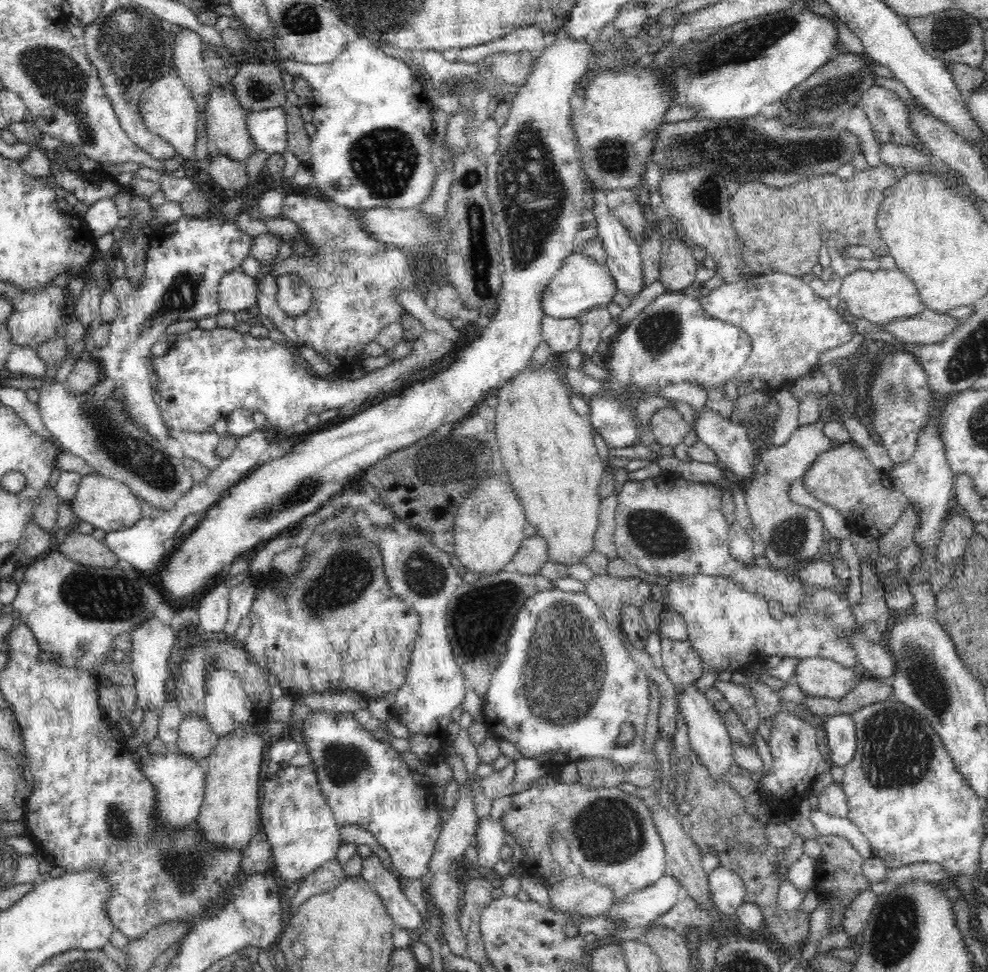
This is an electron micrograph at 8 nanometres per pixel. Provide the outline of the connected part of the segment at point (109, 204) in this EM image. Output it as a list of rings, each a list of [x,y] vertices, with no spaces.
[[[114,197],[101,198],[91,204],[84,214],[88,228],[97,239],[108,232],[112,233],[112,229],[122,218],[114,201]]]

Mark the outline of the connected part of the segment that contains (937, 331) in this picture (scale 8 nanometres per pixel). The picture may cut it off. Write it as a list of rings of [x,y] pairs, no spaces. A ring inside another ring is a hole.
[[[925,308],[916,316],[896,318],[882,325],[886,332],[904,343],[928,345],[942,342],[942,338],[946,338],[946,334],[950,334],[950,330],[954,330],[956,324],[958,319],[951,315],[942,316]]]

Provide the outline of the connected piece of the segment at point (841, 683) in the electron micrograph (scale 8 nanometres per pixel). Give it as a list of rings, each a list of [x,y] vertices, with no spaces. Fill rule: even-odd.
[[[802,658],[793,674],[801,690],[818,698],[842,698],[859,680],[853,668],[844,668],[827,658]]]

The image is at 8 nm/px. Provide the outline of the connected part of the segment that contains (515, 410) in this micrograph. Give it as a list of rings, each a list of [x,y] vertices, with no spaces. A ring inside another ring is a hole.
[[[546,366],[530,372],[524,368],[514,378],[507,379],[498,388],[498,408],[495,418],[497,450],[501,464],[510,477],[514,492],[518,495],[526,523],[538,531],[535,536],[525,537],[518,553],[505,570],[520,574],[538,574],[546,562],[552,561],[569,567],[583,564],[584,559],[595,551],[596,530],[599,524],[601,499],[599,484],[607,463],[602,462],[594,445],[590,418],[576,414],[570,405],[570,385],[560,376],[558,366]]]

